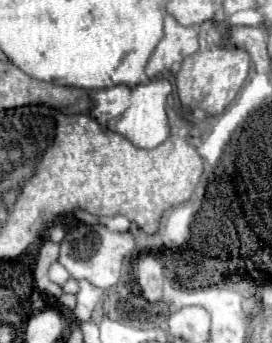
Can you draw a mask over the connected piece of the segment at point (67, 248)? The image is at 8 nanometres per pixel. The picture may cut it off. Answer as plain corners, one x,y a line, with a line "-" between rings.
78,225
60,243
58,261
68,269
72,279
76,279
76,281
84,279
84,281
92,283
94,287
108,289
118,283
124,257
130,255
132,249
134,249
132,233
116,233
104,225

